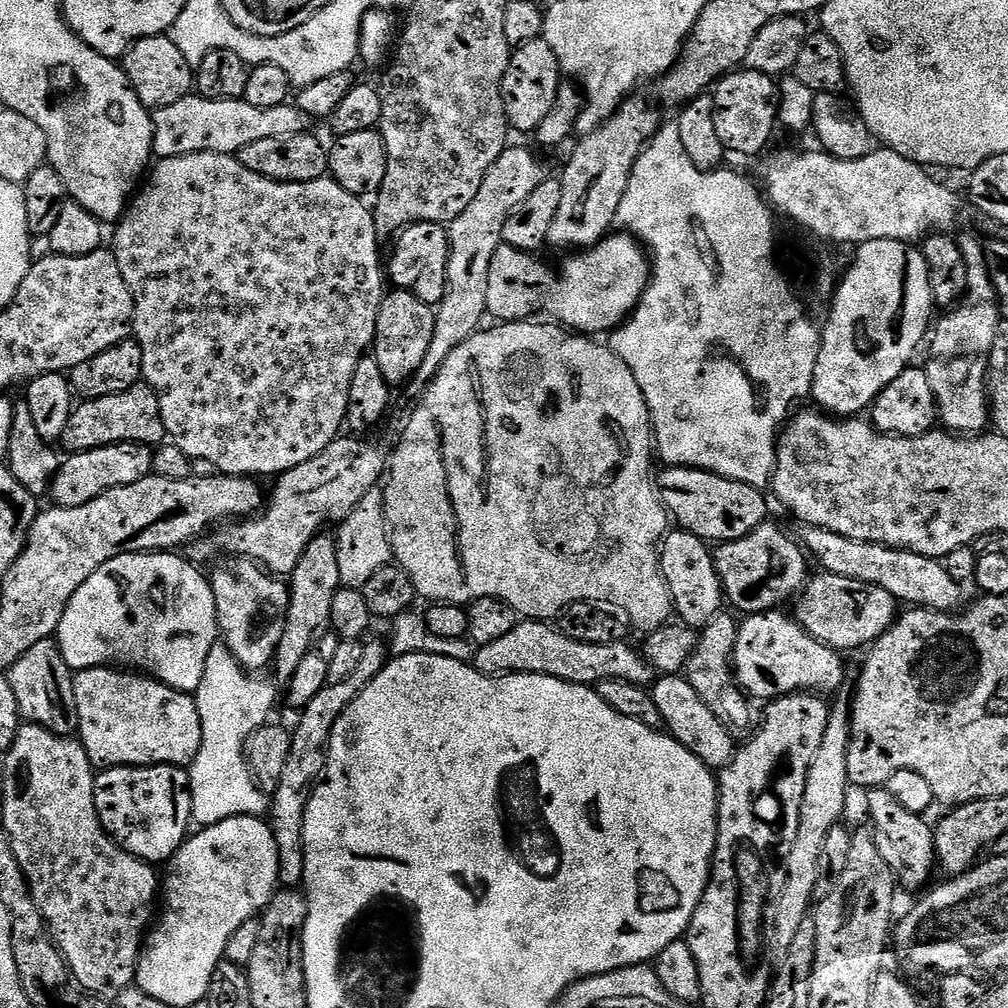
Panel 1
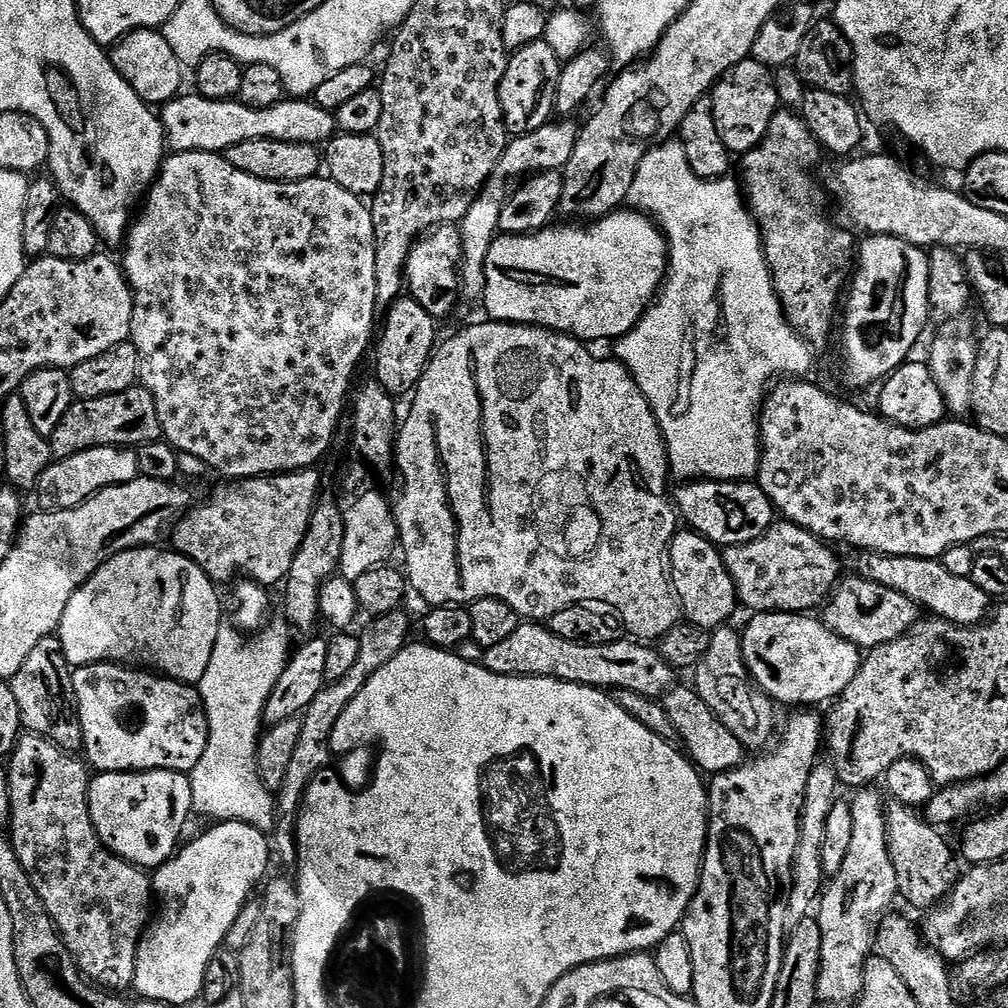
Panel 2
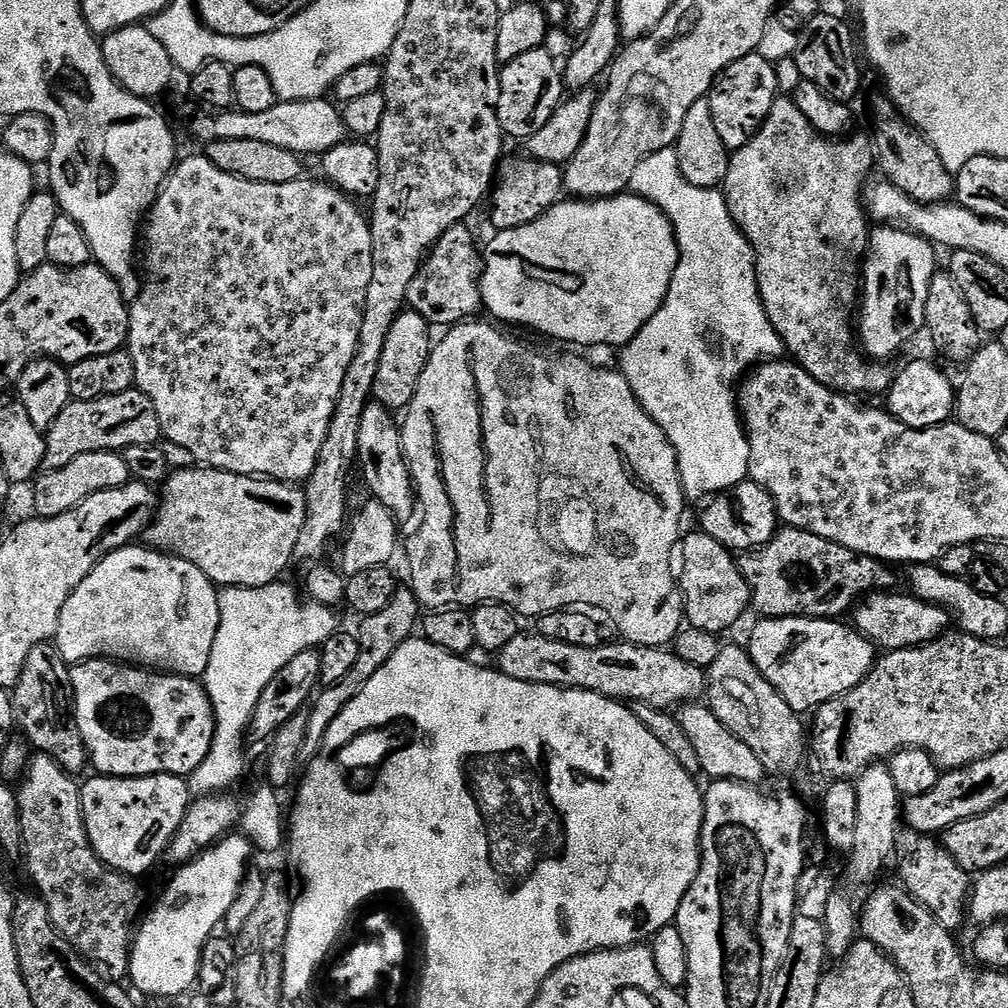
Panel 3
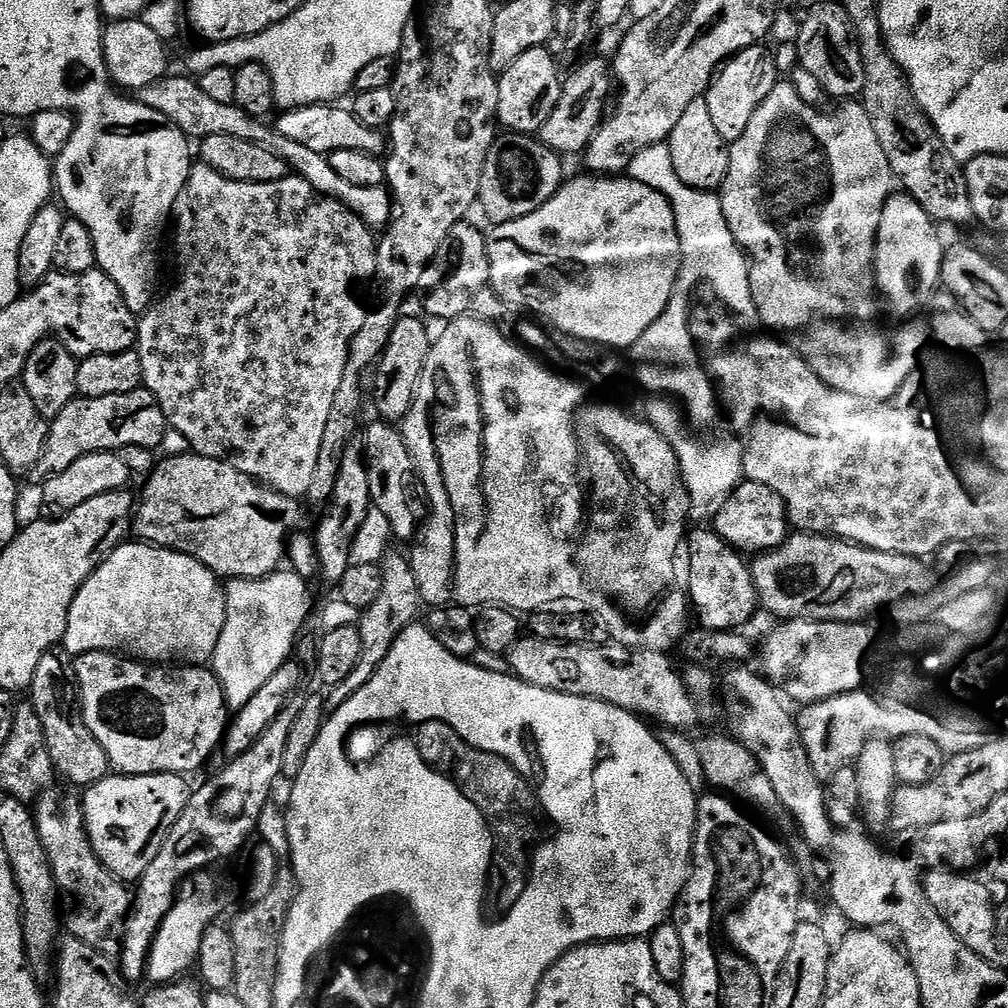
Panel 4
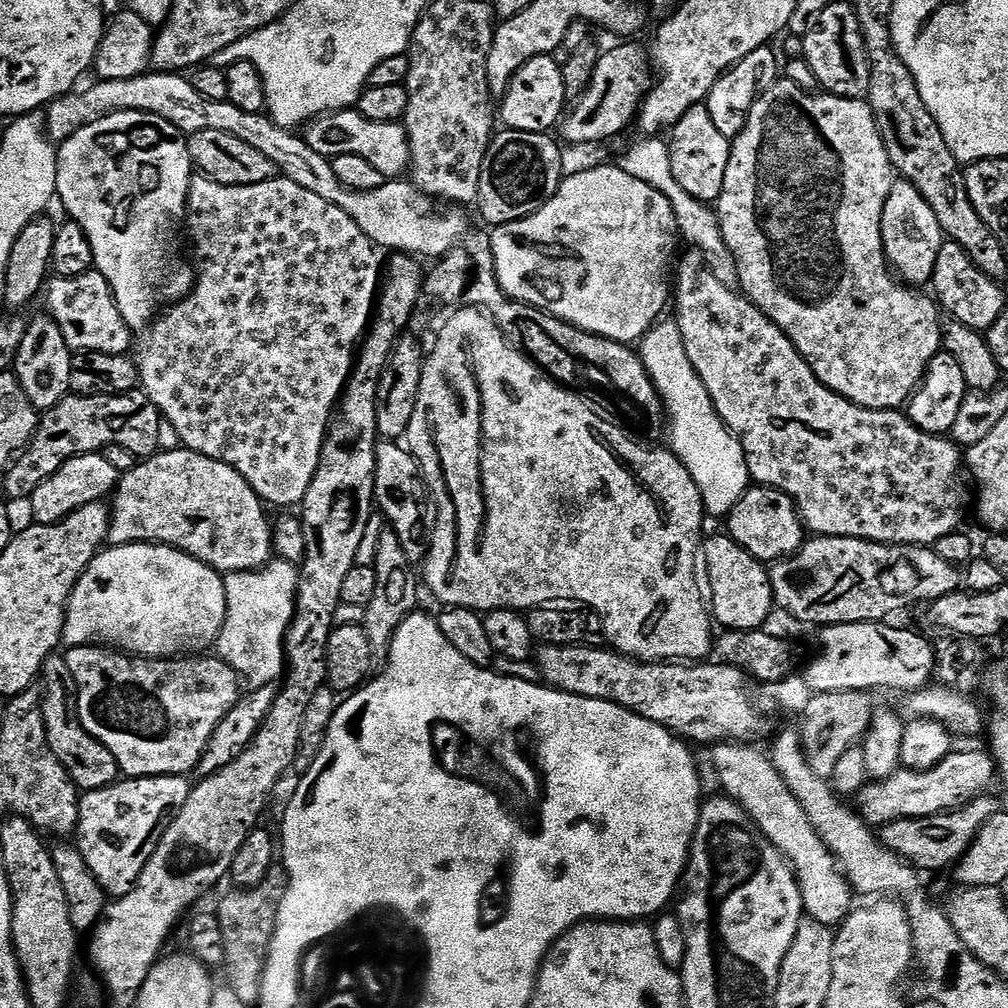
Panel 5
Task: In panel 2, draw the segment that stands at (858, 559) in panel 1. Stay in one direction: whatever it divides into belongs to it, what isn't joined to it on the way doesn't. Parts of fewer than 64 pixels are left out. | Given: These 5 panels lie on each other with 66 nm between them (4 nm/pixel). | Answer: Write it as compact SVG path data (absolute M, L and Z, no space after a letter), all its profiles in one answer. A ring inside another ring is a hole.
M870 552L861 557L859 575L866 576L882 586L890 586L890 590L898 590L898 594L906 594L906 598L919 604L921 609L933 608L936 611L933 613L941 620L951 620L953 624L969 626L979 624L989 615L993 607L993 597L978 590L978 586L972 579L958 578L950 574L950 570L946 570L946 566L940 560L883 556L881 552ZM988 607L990 607L989 612Z

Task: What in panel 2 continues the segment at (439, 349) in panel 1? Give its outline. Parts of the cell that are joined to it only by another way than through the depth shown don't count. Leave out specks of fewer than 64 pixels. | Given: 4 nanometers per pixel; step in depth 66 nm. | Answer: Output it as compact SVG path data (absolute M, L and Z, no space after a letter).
M560 118L555 122L543 124L530 134L512 136L504 147L504 153L502 158L498 158L492 177L476 193L476 200L458 224L464 240L464 249L458 265L458 288L463 299L465 296L468 300L479 301L483 297L486 286L486 274L484 273L486 254L490 254L490 246L500 232L500 219L504 204L517 185L533 174L560 172L570 162L570 154L574 154L578 135L578 124L574 121L576 120L572 118Z

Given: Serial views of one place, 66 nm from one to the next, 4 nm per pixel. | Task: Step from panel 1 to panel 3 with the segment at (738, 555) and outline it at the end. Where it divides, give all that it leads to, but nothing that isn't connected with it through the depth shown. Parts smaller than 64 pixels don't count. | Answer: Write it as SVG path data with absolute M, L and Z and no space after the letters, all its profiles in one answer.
M787 526L781 527L775 538L763 548L741 555L738 563L752 588L751 607L757 608L760 611L759 615L764 618L769 616L840 618L843 617L843 612L851 613L858 601L869 592L893 587L893 569L887 563L878 561L873 556L858 556L849 548L843 548L841 544L830 542L818 534L810 534Z

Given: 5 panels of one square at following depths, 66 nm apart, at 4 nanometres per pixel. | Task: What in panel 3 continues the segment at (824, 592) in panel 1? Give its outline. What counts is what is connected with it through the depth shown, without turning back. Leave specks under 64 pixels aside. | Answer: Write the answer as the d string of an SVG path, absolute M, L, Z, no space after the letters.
M877 590L869 592L857 603L854 609L854 627L857 632L867 636L877 649L893 652L903 648L919 648L936 640L949 631L947 607L932 604L929 600L920 600L907 591Z

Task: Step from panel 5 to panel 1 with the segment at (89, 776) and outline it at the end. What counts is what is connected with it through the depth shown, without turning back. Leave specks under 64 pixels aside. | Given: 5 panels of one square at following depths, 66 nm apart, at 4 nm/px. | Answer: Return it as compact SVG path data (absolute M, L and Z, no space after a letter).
M49 638L30 646L14 666L7 669L10 690L18 698L18 710L29 724L37 724L56 736L75 737L79 733L78 702L74 698L74 670L62 658L62 650L55 639Z

